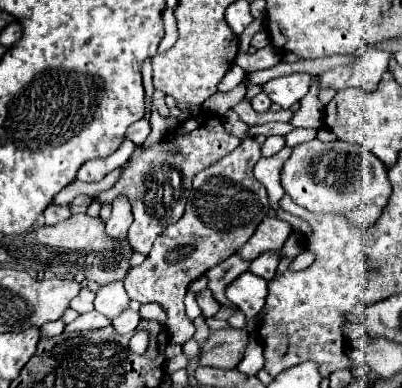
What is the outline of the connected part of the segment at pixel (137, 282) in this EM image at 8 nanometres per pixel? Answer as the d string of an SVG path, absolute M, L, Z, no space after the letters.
M229 110L223 122L229 134L241 138L241 144L229 156L217 162L217 166L209 166L197 174L181 220L167 226L157 236L145 262L131 268L129 276L125 278L125 290L131 300L141 304L157 302L167 310L167 330L171 340L177 344L183 344L195 332L193 320L189 320L185 314L185 294L189 284L235 254L237 248L243 246L249 236L253 236L255 228L269 210L267 188L253 176L253 166L261 158L261 146L249 134L249 126L239 120L235 110Z

